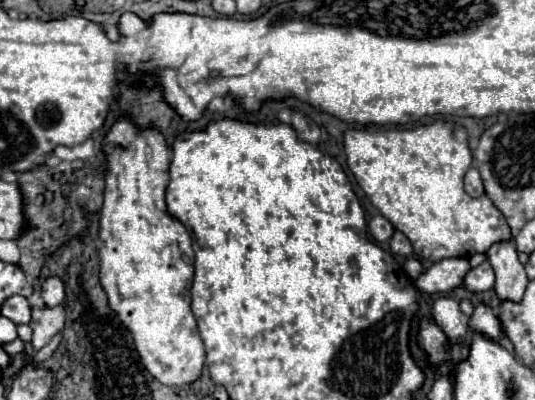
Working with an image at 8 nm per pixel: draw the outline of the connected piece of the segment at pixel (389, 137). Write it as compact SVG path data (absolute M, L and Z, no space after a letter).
M434 121L416 129L388 129L388 131L344 131L344 151L348 157L348 169L356 177L356 183L364 189L370 203L402 231L414 247L418 259L440 261L444 257L472 257L486 253L494 243L510 241L510 227L504 215L492 201L472 199L464 191L464 175L472 165L472 151L468 147L466 129L452 121Z

